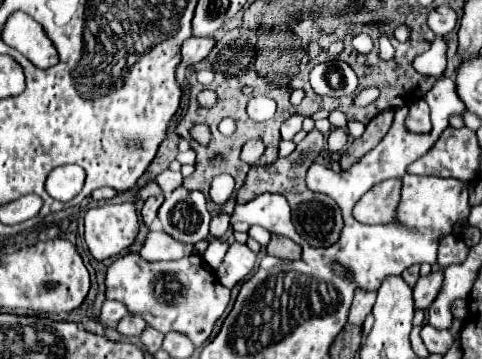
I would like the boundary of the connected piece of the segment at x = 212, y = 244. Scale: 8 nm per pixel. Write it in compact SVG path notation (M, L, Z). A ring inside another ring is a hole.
M211 239L209 241L209 247L207 247L207 251L205 251L203 257L205 257L205 261L209 261L209 265L213 269L217 269L219 263L223 261L227 249L229 249L229 243L227 241L223 241L223 239Z

